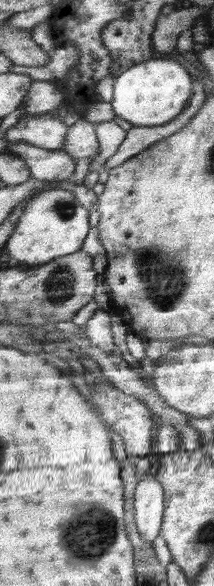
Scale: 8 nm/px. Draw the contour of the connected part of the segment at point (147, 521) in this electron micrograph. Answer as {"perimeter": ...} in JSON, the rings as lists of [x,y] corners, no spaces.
{"perimeter":[[[152,459],[137,461],[140,481],[136,496],[136,522],[149,541],[155,541],[162,535],[164,521],[166,520],[166,487],[155,476],[156,464]]]}

